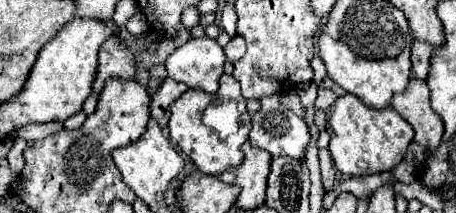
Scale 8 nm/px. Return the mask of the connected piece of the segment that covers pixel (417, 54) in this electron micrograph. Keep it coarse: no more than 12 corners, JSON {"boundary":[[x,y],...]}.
{"boundary":[[412,42],[412,74],[426,80],[434,48]]}

